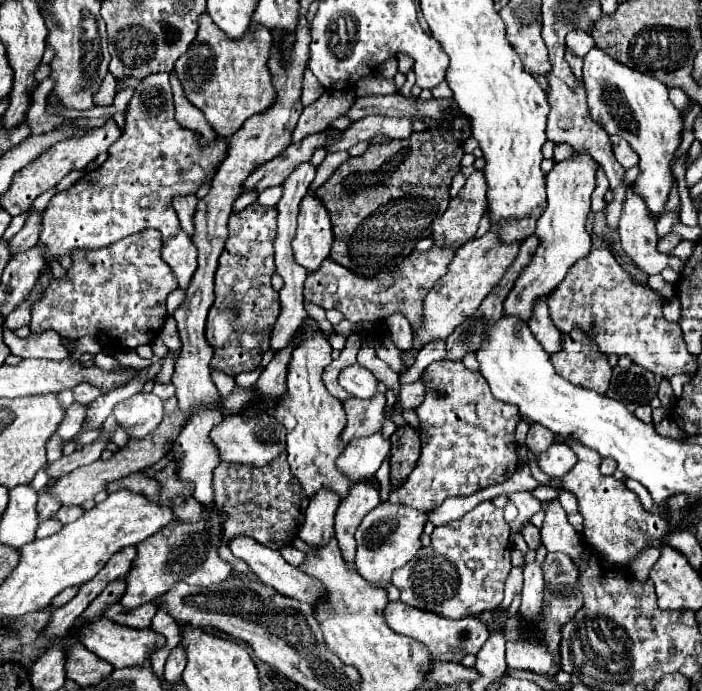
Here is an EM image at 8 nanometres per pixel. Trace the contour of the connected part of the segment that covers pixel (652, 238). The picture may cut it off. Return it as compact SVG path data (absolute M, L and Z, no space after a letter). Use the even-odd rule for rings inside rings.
M631 188L627 190L627 198L623 204L623 214L621 214L621 224L619 224L619 234L621 234L621 250L631 258L631 262L645 272L647 276L659 274L663 268L675 268L675 272L681 272L683 260L681 258L671 258L667 254L657 252L657 234L655 234L655 220L651 220L651 212L647 210L647 204L643 198L639 198Z

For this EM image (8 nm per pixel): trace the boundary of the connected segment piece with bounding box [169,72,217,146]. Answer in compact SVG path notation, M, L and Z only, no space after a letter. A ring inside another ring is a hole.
M175 72L169 74L169 80L171 80L171 90L173 90L173 100L175 100L175 120L201 136L201 144L209 144L211 140L215 140L215 130L207 124L203 112L199 112L199 108L195 108L185 96L183 96L183 88L179 84L179 78L175 76Z

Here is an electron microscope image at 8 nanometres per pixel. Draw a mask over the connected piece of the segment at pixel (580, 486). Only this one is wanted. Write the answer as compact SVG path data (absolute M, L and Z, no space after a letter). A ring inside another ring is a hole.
M563 440L575 454L577 464L561 478L561 488L571 492L577 498L577 510L583 516L583 538L599 552L603 552L611 562L627 566L637 552L649 546L649 542L659 542L665 534L671 532L671 524L661 518L657 512L645 512L639 498L625 486L625 482L603 476L599 472L601 456L583 448L579 440Z

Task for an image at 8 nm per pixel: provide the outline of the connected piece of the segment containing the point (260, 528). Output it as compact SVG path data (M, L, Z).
M283 452L279 460L273 460L263 468L255 468L249 464L221 462L213 472L213 488L215 488L215 504L219 506L219 512L227 514L225 540L219 548L219 556L231 562L231 566L237 572L247 574L249 566L241 564L241 560L237 560L229 550L229 542L235 536L249 536L263 546L279 550L283 544L293 542L293 538L297 536L295 528L301 528L305 520L305 510L309 500L303 494L301 484L295 480L295 476L289 470L287 452Z

